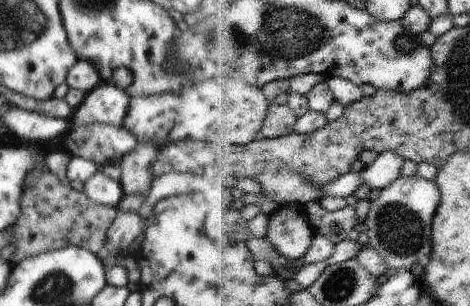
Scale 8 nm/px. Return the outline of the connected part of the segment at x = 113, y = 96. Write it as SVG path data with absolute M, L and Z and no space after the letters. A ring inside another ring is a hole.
M102 83L87 94L71 120L72 128L84 124L105 123L123 126L124 118L130 110L131 97L109 83Z

